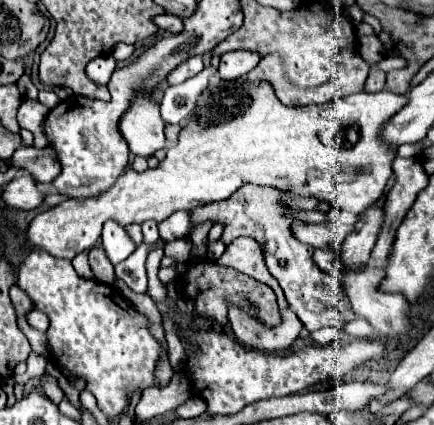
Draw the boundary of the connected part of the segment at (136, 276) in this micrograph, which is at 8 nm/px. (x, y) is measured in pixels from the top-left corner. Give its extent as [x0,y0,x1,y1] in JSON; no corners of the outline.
[115,244,149,292]

